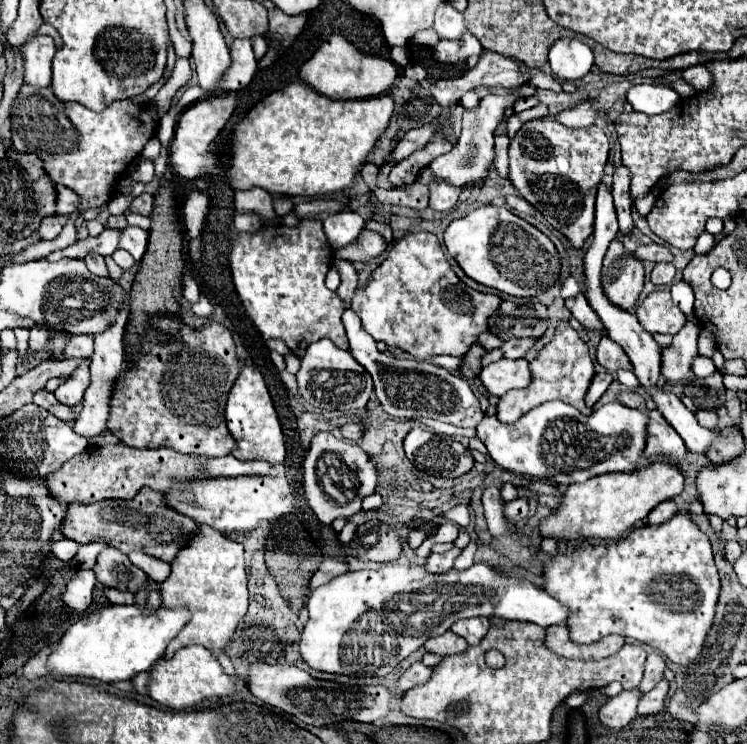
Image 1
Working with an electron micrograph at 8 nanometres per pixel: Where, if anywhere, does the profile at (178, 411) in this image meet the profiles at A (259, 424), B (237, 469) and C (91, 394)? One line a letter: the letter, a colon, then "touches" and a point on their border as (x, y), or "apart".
A: touches (224, 411)
B: touches (219, 456)
C: touches (112, 397)

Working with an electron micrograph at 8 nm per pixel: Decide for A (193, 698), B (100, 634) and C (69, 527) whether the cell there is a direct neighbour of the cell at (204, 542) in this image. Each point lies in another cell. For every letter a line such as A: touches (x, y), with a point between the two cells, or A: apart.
A: touches (209, 651)
B: touches (181, 628)
C: touches (186, 545)

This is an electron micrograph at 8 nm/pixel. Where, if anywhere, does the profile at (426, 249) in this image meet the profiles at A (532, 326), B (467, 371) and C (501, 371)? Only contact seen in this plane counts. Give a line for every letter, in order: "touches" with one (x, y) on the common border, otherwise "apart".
A: touches (491, 314)
B: touches (468, 349)
C: apart

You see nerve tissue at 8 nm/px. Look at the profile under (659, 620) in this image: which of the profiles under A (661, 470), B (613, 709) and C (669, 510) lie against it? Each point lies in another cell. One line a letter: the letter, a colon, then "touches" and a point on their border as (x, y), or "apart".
A: touches (618, 538)
B: apart
C: touches (662, 523)

